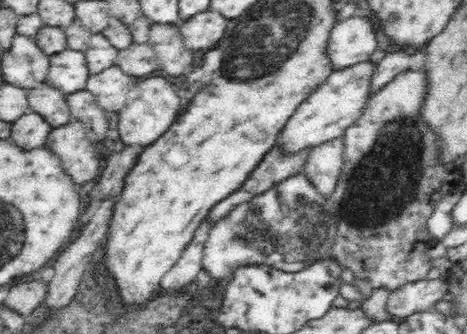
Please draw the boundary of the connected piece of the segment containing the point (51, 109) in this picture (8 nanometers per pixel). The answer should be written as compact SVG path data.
M41 84L36 89L27 89L28 102L50 126L62 126L72 120L66 94L50 84Z

